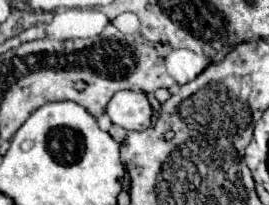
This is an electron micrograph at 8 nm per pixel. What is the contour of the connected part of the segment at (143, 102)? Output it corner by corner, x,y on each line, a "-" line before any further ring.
117,92
107,106
107,114
113,124
125,130
147,130
153,108
143,92

